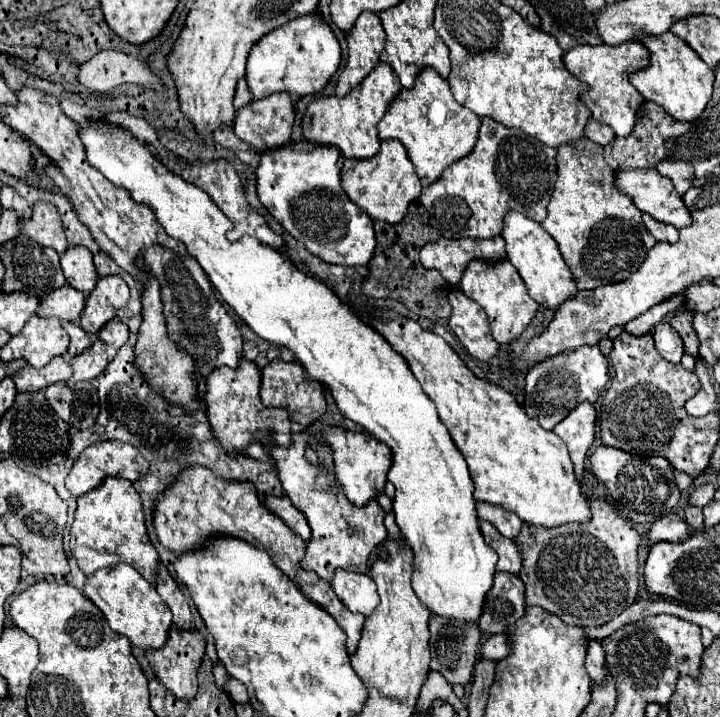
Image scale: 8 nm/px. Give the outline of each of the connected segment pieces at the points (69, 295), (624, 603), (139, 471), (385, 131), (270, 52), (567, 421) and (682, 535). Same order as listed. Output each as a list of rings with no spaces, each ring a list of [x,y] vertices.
[[[63,285],[61,289],[55,289],[45,299],[41,299],[37,315],[39,317],[57,317],[63,321],[77,323],[83,311],[83,305],[85,305],[85,295],[69,285]]]
[[[593,497],[591,499],[591,509],[593,509],[593,519],[587,521],[587,523],[567,523],[567,525],[553,527],[553,529],[547,529],[547,527],[529,527],[527,523],[523,523],[521,533],[515,537],[515,545],[519,547],[519,553],[521,553],[521,559],[523,559],[523,567],[521,567],[519,577],[523,579],[523,583],[527,587],[527,591],[525,591],[525,603],[541,607],[541,609],[547,609],[549,613],[559,615],[565,623],[577,625],[577,627],[601,627],[601,623],[609,623],[609,619],[617,617],[621,611],[625,611],[625,607],[629,607],[637,599],[639,585],[641,585],[641,579],[639,579],[639,561],[637,561],[639,559],[637,551],[639,551],[641,535],[637,533],[637,529],[625,517],[617,515],[617,511],[607,501],[603,501],[601,497]]]
[[[101,441],[101,443],[93,443],[85,451],[81,451],[71,473],[67,475],[67,489],[71,495],[79,497],[79,495],[95,489],[109,475],[125,477],[135,483],[135,481],[143,479],[147,475],[147,471],[149,471],[149,463],[139,455],[139,451],[133,445],[121,443],[121,441]]]
[[[425,67],[417,75],[415,85],[411,89],[401,89],[397,99],[393,99],[393,103],[389,105],[389,111],[379,121],[379,137],[399,139],[405,145],[407,155],[417,169],[421,185],[427,187],[437,181],[453,161],[473,151],[479,123],[481,119],[473,111],[461,107],[453,99],[449,83],[441,75],[437,75],[433,67]]]
[[[313,13],[293,19],[285,23],[285,27],[273,29],[269,35],[265,35],[265,39],[259,39],[247,59],[245,77],[255,99],[263,99],[277,91],[303,97],[309,93],[319,93],[339,69],[339,63],[341,47],[335,33],[325,23],[321,13]]]
[[[579,403],[561,423],[553,427],[553,433],[557,433],[567,445],[571,461],[575,463],[575,475],[583,481],[583,459],[595,433],[595,407],[591,403]]]
[[[671,512],[651,525],[649,543],[657,543],[657,541],[680,543],[689,539],[693,533],[695,531],[688,526],[684,518]]]

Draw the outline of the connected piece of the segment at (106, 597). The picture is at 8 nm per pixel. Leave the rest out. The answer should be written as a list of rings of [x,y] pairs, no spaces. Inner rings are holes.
[[[119,563],[113,569],[99,569],[97,573],[85,579],[83,595],[91,599],[109,621],[109,627],[125,635],[133,647],[143,649],[157,649],[167,641],[169,625],[171,625],[171,611],[165,607],[165,601],[159,599],[157,589],[143,579],[139,571],[135,571],[127,563]]]

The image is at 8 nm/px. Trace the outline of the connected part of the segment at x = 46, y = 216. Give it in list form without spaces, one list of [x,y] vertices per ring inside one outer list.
[[[37,201],[33,205],[33,215],[29,221],[21,219],[21,233],[43,247],[53,247],[57,253],[63,253],[69,245],[61,227],[59,211],[47,201]]]

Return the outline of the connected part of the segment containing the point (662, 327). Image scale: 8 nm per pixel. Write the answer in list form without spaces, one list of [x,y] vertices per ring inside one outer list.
[[[661,321],[655,325],[653,329],[653,337],[655,337],[655,347],[657,351],[671,363],[679,363],[683,357],[683,341],[679,337],[679,333],[667,323]]]

